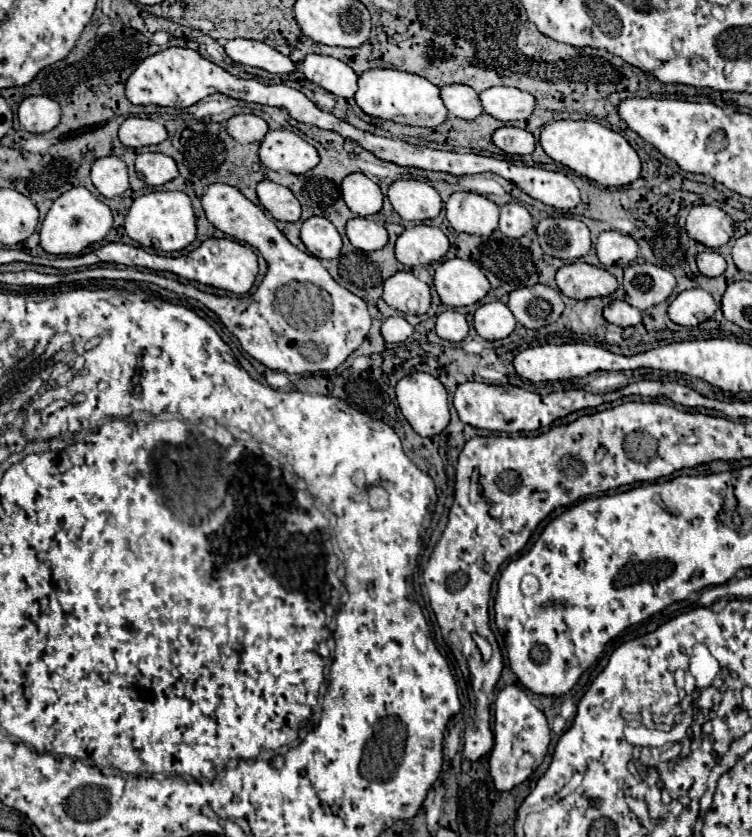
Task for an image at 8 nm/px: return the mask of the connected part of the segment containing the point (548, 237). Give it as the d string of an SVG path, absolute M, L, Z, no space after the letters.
M546 217L536 225L536 235L550 257L576 261L590 251L590 231L576 217Z

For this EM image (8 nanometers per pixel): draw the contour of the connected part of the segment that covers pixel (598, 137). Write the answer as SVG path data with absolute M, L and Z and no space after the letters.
M554 121L544 127L540 143L554 161L604 187L630 185L642 173L642 161L632 145L622 135L596 121Z

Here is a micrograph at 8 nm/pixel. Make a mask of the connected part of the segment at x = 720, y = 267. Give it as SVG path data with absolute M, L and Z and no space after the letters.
M704 251L696 257L698 269L702 275L706 277L720 277L726 271L726 261L722 255L718 255L716 251Z

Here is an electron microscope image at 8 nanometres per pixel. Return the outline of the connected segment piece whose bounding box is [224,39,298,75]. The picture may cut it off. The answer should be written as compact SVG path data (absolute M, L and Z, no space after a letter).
M232 39L226 43L224 49L226 49L228 57L234 59L236 63L260 67L260 69L266 69L270 73L282 73L282 75L298 71L296 63L292 63L286 55L282 55L280 51L276 51L274 47L270 47L262 41Z

